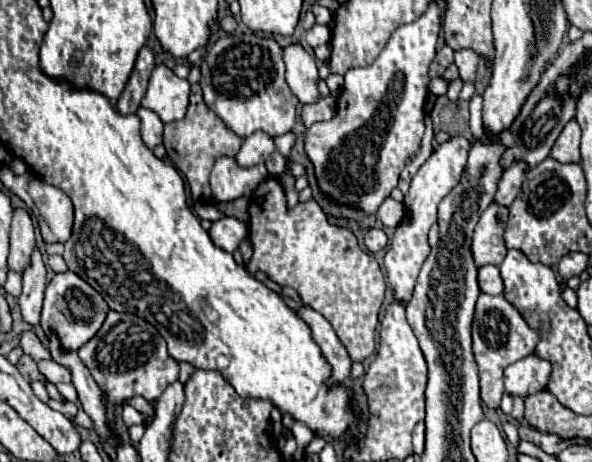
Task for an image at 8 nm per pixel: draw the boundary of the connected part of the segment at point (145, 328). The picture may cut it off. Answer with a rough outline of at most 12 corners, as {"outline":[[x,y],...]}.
{"outline":[[110,311],[78,349],[112,407],[178,379],[154,325]]}

